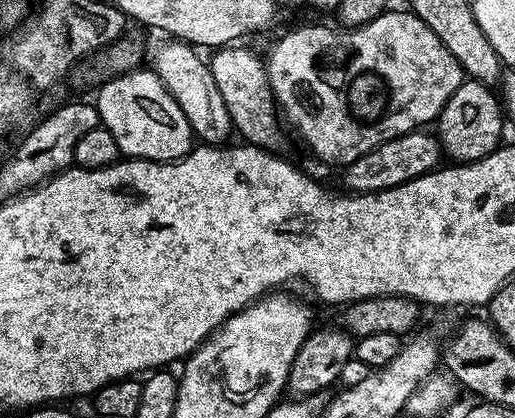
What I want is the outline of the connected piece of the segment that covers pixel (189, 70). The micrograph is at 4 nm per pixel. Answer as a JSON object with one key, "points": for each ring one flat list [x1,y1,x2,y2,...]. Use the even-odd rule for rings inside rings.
{"points":[[175,38,165,39,165,44,156,48,152,56,151,71,166,86,166,90,182,106,182,114,186,114,186,122,190,122,193,137,197,141,220,146,225,143,224,135,233,131,232,120,226,110,226,102,222,102,222,94,218,90,218,82,214,82,209,61,204,60,193,45,185,44]]}

